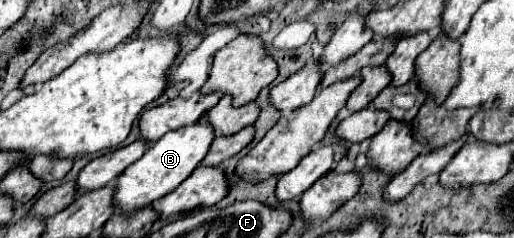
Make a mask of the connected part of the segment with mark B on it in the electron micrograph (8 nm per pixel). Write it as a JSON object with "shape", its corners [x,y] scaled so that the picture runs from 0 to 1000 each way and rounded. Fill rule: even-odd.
{"shape":[[[389,496],[385,513],[377,513],[370,529],[319,563],[304,605],[296,605],[288,622],[288,639],[268,681],[249,697],[249,714],[241,714],[241,731],[233,731],[233,748],[226,748],[226,765],[222,765],[226,891],[253,899],[257,882],[272,882],[272,866],[296,857],[300,840],[307,840],[307,832],[323,824],[327,807],[335,807],[339,790],[346,790],[346,773],[358,765],[374,731],[374,714],[397,672],[416,580],[420,580],[420,555],[401,496]]]}

